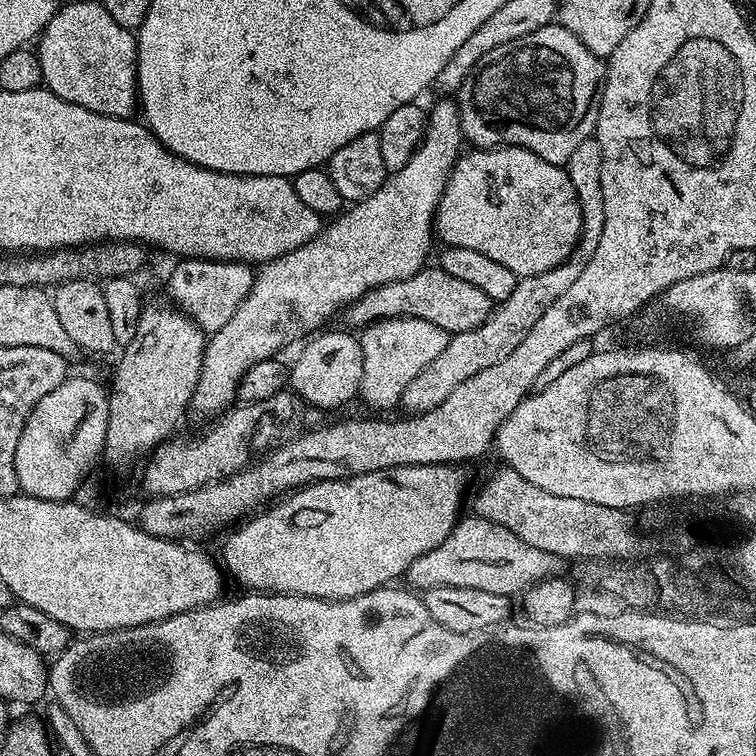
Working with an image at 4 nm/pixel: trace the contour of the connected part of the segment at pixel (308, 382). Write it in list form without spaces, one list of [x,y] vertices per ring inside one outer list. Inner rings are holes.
[[[321,331],[303,345],[300,357],[290,364],[290,388],[313,409],[340,408],[360,395],[362,346],[351,331]]]

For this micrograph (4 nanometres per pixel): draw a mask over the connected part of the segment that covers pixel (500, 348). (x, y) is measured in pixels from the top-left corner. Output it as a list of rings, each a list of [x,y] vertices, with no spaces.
[[[589,138],[570,154],[566,165],[566,171],[570,182],[574,182],[576,193],[580,196],[580,209],[582,210],[582,231],[580,240],[576,244],[575,251],[572,252],[568,261],[558,265],[554,270],[543,272],[537,276],[526,276],[517,279],[514,294],[510,298],[499,301],[492,309],[492,317],[482,326],[474,330],[457,332],[449,339],[446,350],[406,386],[404,393],[400,395],[399,407],[405,408],[405,413],[415,414],[417,412],[429,412],[438,407],[442,402],[446,402],[449,394],[454,388],[466,382],[466,378],[474,378],[478,370],[486,370],[486,366],[494,366],[494,362],[502,362],[506,354],[510,354],[518,347],[518,342],[526,338],[526,333],[534,327],[534,322],[546,314],[549,306],[554,306],[558,302],[558,297],[566,294],[570,290],[570,285],[577,280],[578,274],[594,258],[598,250],[598,242],[602,242],[602,226],[606,226],[606,214],[604,213],[604,203],[602,202],[602,150],[594,138]]]

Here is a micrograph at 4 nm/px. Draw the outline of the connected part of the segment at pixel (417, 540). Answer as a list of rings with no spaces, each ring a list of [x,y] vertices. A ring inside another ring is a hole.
[[[454,464],[398,466],[358,474],[348,480],[318,480],[305,488],[297,488],[229,531],[233,532],[224,540],[223,571],[244,587],[241,589],[256,594],[309,596],[330,601],[358,598],[381,586],[391,585],[405,575],[416,558],[446,541],[461,519],[462,469]]]

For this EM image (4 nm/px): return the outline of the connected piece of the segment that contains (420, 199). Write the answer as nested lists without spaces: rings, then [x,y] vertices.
[[[452,98],[440,99],[444,100],[438,101],[432,109],[427,109],[424,137],[420,139],[419,148],[399,170],[385,179],[384,185],[373,196],[355,201],[331,221],[333,224],[329,228],[328,225],[321,227],[318,235],[306,242],[306,246],[298,246],[298,250],[290,250],[276,260],[269,260],[255,273],[252,289],[242,306],[234,310],[230,322],[226,322],[222,330],[207,337],[202,358],[202,374],[198,378],[198,386],[194,390],[190,405],[193,413],[201,412],[202,415],[208,416],[207,418],[216,418],[227,412],[237,403],[236,391],[250,366],[279,357],[280,351],[287,344],[311,337],[327,325],[324,323],[335,312],[336,315],[343,313],[348,305],[362,298],[370,290],[386,286],[390,282],[402,282],[418,274],[421,268],[429,263],[428,251],[432,248],[432,240],[434,241],[436,208],[440,205],[444,187],[448,185],[448,177],[462,155],[460,144],[465,143],[457,101]]]

